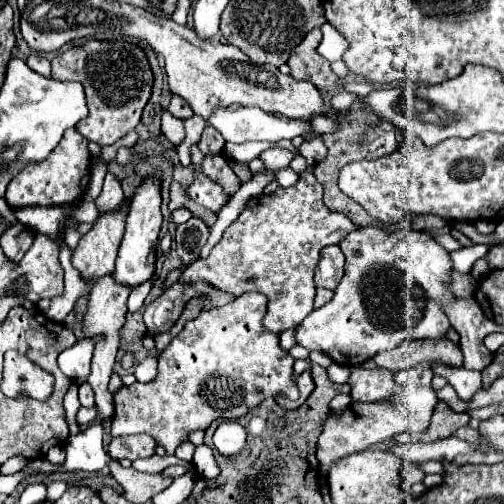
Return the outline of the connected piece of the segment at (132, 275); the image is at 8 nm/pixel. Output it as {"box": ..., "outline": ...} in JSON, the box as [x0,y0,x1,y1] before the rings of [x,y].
{"box":[111,177,163,287],"outline":[[[151,177],[147,179],[135,193],[131,205],[129,205],[129,215],[125,219],[125,235],[119,247],[115,271],[111,277],[127,287],[139,287],[147,279],[153,277],[155,273],[155,249],[157,249],[157,239],[161,231],[163,215],[161,215],[161,193],[159,193],[159,179]]]}

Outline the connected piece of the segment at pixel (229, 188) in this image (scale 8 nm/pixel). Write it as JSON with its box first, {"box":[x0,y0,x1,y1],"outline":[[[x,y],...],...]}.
{"box":[203,155,241,195],"outline":[[[207,155],[203,163],[203,173],[213,181],[217,181],[229,195],[233,195],[241,185],[239,177],[233,173],[233,169],[227,165],[227,161],[221,155]]]}

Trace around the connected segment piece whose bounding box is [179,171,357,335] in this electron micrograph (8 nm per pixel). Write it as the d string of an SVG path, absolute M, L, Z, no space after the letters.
M305 171L289 189L251 197L239 217L225 229L221 241L211 249L211 253L189 265L181 273L179 283L189 285L203 281L235 297L247 291L263 293L268 298L267 313L263 319L266 330L280 335L299 325L313 311L313 273L319 261L319 251L325 245L339 243L357 229L345 213L327 209L321 197L323 187L311 171Z

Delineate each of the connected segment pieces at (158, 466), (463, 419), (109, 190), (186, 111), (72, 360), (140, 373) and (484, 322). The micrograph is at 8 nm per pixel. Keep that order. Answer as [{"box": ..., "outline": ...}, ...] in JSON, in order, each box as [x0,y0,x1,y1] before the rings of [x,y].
[{"box":[131,455,195,473],"outline":[[[153,455],[153,457],[149,457],[149,459],[137,459],[137,461],[131,463],[131,467],[133,467],[135,471],[143,471],[143,473],[159,473],[159,471],[163,471],[165,467],[175,464],[186,465],[189,469],[187,473],[195,471],[193,462],[183,461],[177,459],[177,457],[159,457],[159,455]]]},{"box":[415,403,469,443],"outline":[[[437,403],[429,429],[423,435],[415,435],[415,441],[433,443],[433,441],[441,441],[445,437],[453,437],[453,431],[457,431],[459,427],[463,427],[467,423],[469,423],[467,413],[455,413],[445,403]]]},{"box":[94,172,125,212],"outline":[[[108,172],[105,176],[102,191],[94,201],[99,212],[114,209],[124,198],[125,196],[119,180],[113,173]]]},{"box":[167,95,194,120],"outline":[[[172,95],[170,104],[167,107],[167,110],[175,117],[183,120],[188,119],[194,115],[191,107],[188,103],[178,95]]]},{"box":[59,339,93,383],"outline":[[[79,339],[71,349],[65,349],[59,357],[59,369],[77,383],[83,383],[89,375],[93,353],[93,341]]]},{"box":[135,357,157,383],"outline":[[[145,357],[137,367],[135,367],[135,377],[139,383],[149,383],[157,375],[157,357]]]},{"box":[445,299,499,369],"outline":[[[455,299],[453,303],[445,303],[445,315],[449,317],[451,327],[461,337],[463,365],[467,369],[485,369],[493,355],[483,345],[485,335],[499,331],[499,327],[489,321],[475,299]]]}]

